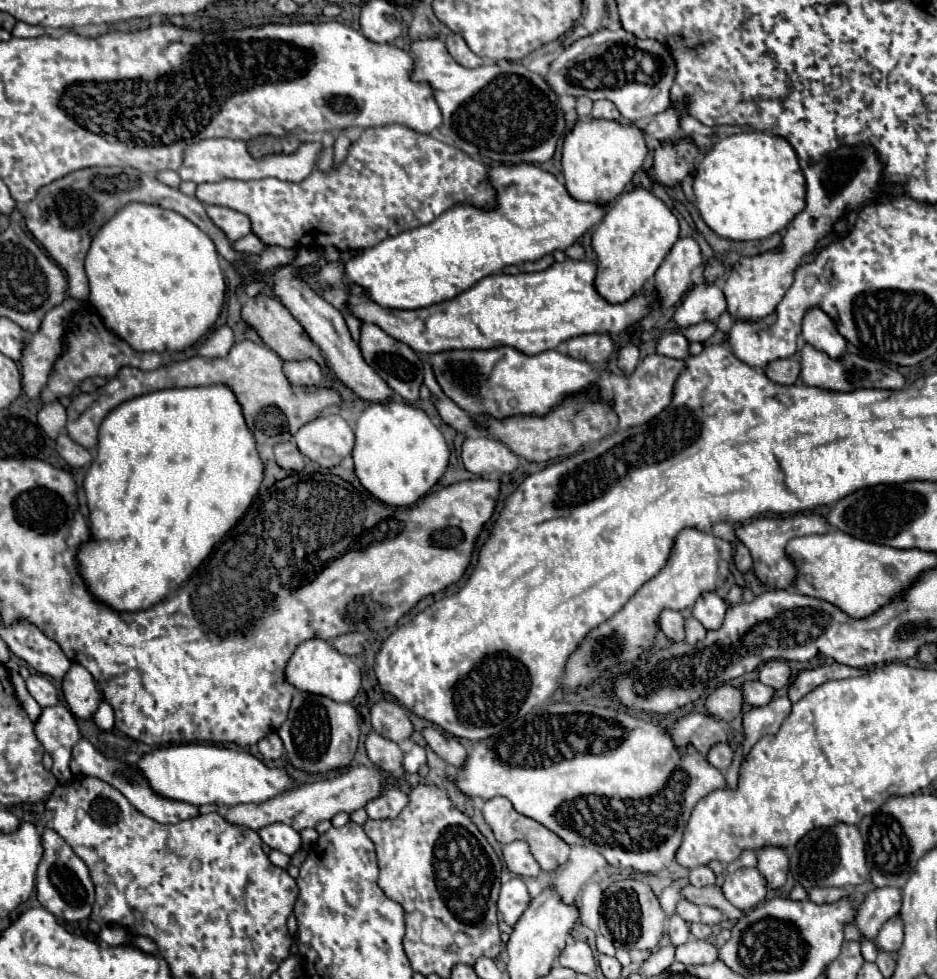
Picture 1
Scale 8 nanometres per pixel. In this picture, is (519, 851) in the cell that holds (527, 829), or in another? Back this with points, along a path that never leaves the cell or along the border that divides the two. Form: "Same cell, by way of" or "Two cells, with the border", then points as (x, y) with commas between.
Two cells, with the border (502, 845), (517, 840), (527, 842), (527, 844), (529, 844), (530, 846), (531, 852), (533, 853), (533, 856), (539, 861), (542, 871)

